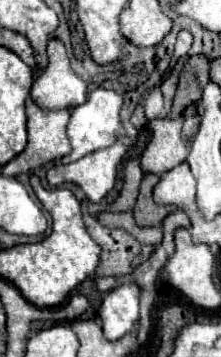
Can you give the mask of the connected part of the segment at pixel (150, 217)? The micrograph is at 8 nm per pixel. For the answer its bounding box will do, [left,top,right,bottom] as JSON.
[134,173,176,227]

